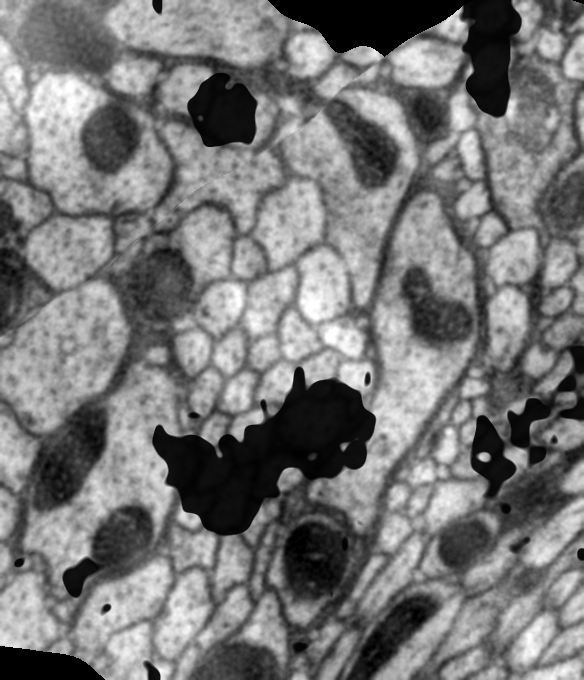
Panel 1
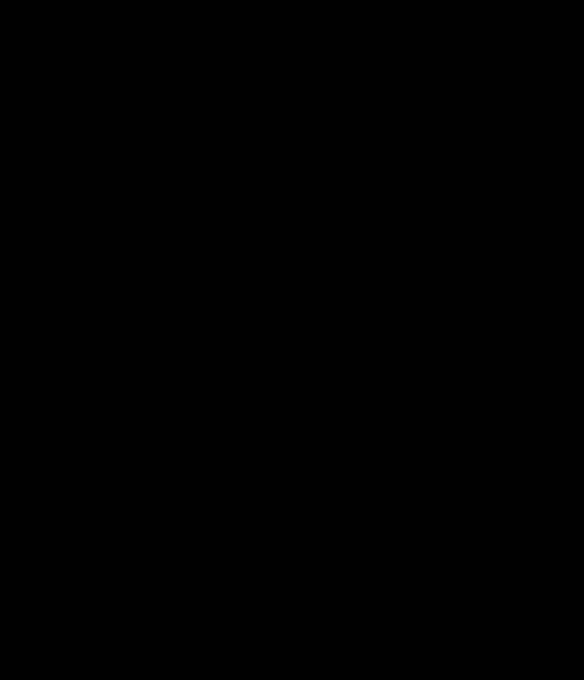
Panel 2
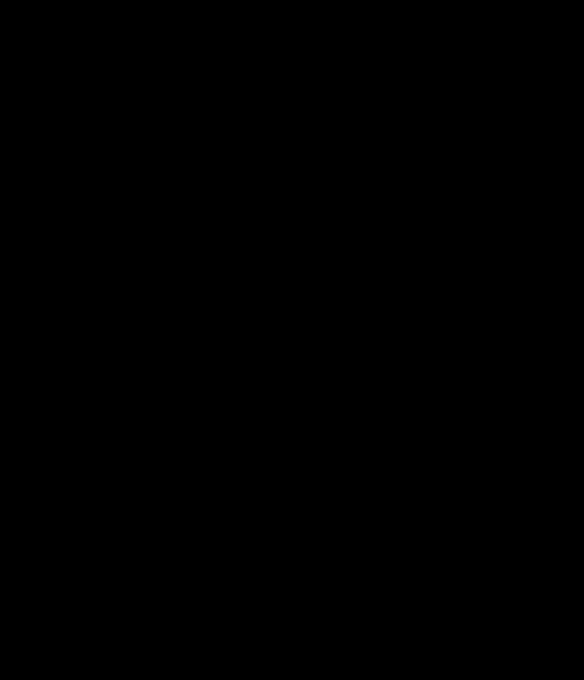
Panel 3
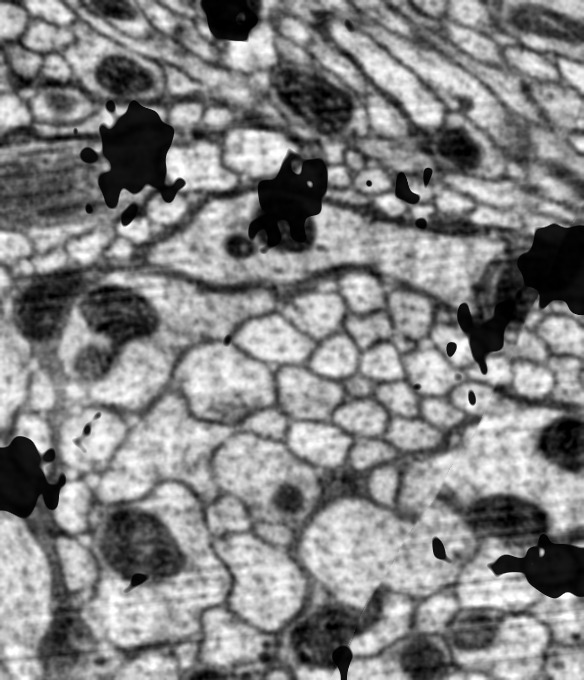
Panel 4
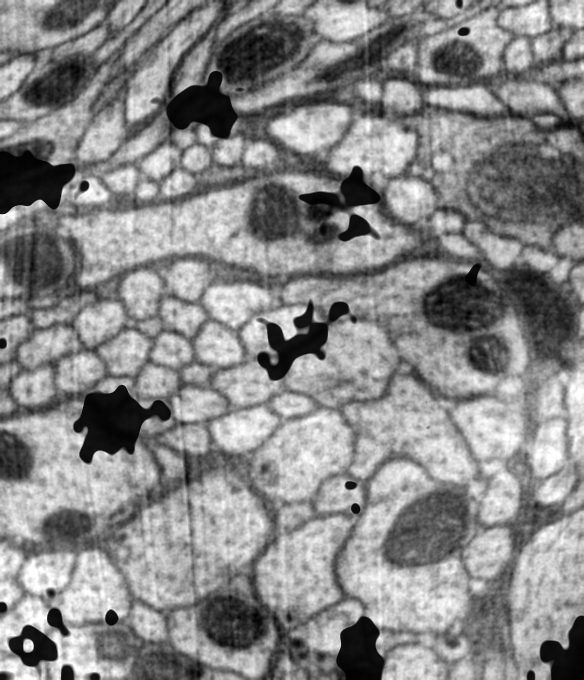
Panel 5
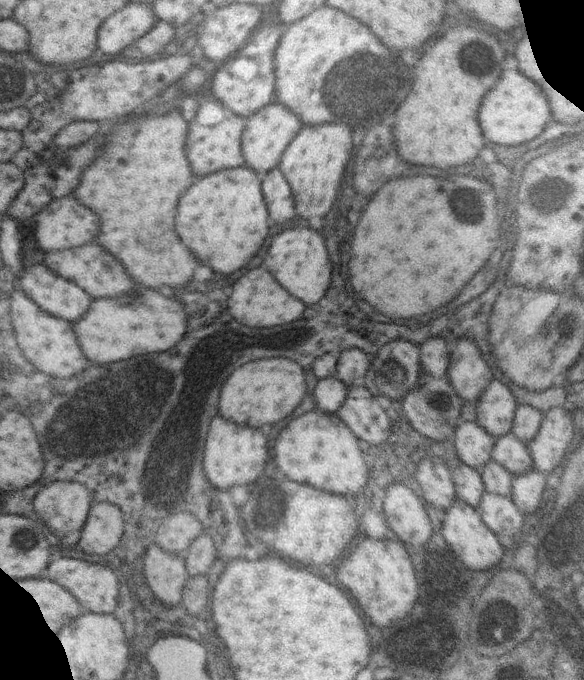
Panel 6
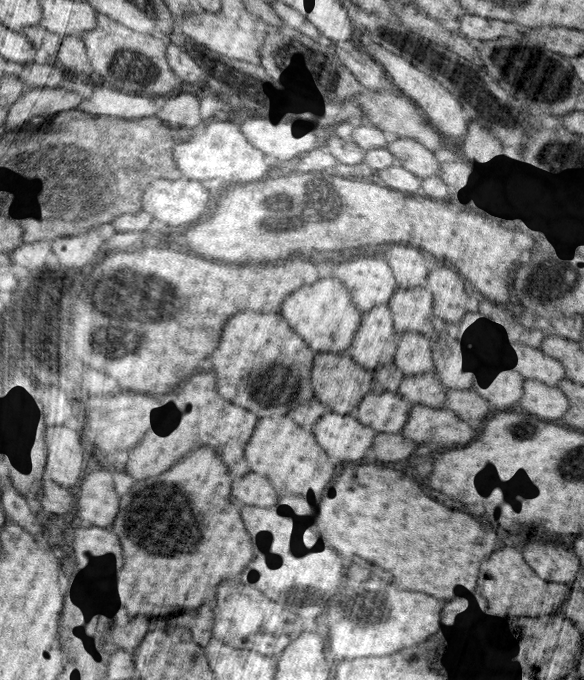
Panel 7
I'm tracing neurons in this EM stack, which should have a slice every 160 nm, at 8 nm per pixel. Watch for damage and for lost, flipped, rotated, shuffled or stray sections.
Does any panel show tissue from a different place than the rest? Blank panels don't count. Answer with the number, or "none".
6

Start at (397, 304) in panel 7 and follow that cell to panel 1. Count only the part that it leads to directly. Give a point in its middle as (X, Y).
(317, 374)

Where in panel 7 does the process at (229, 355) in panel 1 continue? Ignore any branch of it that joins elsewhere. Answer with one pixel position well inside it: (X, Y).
(385, 413)

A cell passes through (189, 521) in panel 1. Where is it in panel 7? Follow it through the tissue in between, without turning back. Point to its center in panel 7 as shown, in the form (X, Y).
(546, 403)

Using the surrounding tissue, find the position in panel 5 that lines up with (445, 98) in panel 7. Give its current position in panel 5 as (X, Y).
(134, 93)

